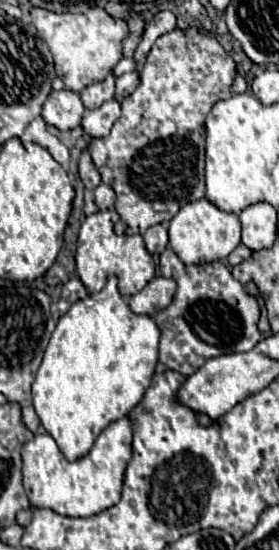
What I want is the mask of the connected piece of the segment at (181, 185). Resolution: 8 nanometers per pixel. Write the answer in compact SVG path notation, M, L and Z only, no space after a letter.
M197 27L173 29L153 43L141 71L141 85L123 99L121 117L115 121L111 133L89 143L89 153L101 181L117 193L117 235L143 235L155 223L157 213L173 217L185 203L205 197L205 115L217 101L231 97L235 73L231 55L211 33L201 33Z

